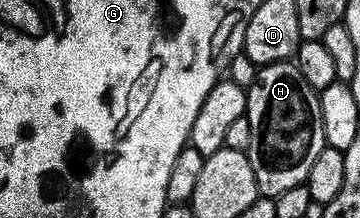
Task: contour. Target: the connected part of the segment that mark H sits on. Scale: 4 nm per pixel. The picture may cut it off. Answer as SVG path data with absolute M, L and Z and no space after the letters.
M293 60L261 66L256 79L246 90L246 118L252 127L252 143L248 156L252 163L252 175L256 175L261 196L276 198L291 187L306 183L308 171L312 171L312 162L327 144L318 95L319 90L313 89L308 79L304 79L300 67Z

